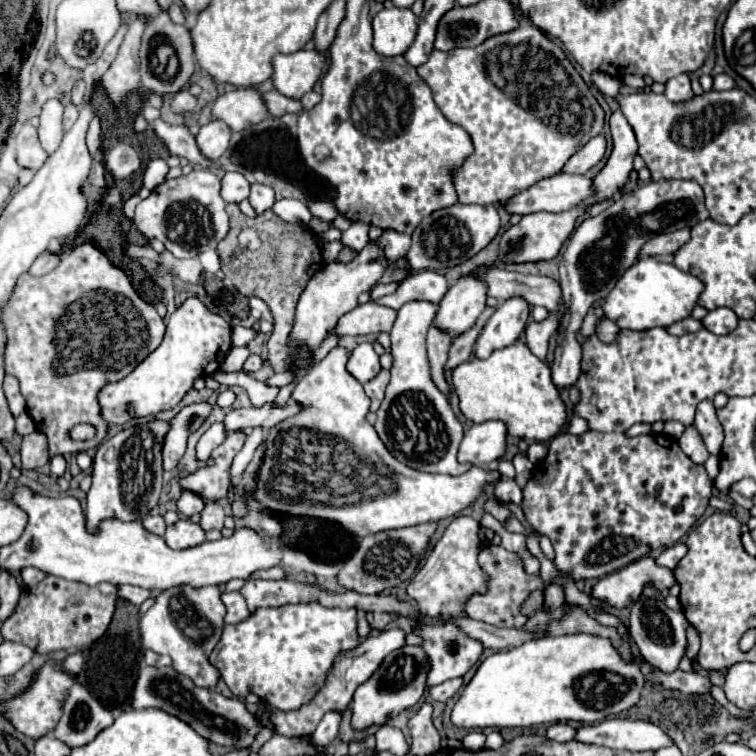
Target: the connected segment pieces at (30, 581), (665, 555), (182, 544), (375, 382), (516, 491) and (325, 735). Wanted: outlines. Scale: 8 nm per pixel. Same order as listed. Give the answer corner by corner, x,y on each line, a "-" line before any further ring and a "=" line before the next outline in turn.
26,567
26,569
22,569
22,581
24,581
28,587
34,585
34,583
40,583
44,577
46,577
46,575
44,575
42,571
34,569
34,567
=
680,541
680,543
676,543
676,545
666,547
666,549
660,553
660,557
656,559
656,563
658,563
658,565
664,565
664,567
668,567
668,569
674,569
674,567
678,565
678,561
686,555
686,551
688,551
688,545
686,545
684,541
=
180,519
174,525
166,527
164,541
172,549
186,549
186,547
194,547
198,543
204,543
206,533
204,533
204,529
200,525
188,521
188,519
=
382,369
372,381
368,381
368,383
364,385
366,395
372,399
370,411
378,411
378,407
380,407
380,403
382,403
382,399
384,399
384,389
386,389
386,385
388,385
388,379
390,379
390,373
388,373
386,369
=
498,479
496,497
498,497
498,501
514,501
516,505
522,503
522,491
514,479
=
334,711
326,713
324,719
320,721
320,725
316,727
314,735
312,735
312,743
314,743
318,749
328,747
328,745
334,741
334,737
338,735
338,725
340,725
340,721
342,721
342,715
338,715
338,713
334,713

